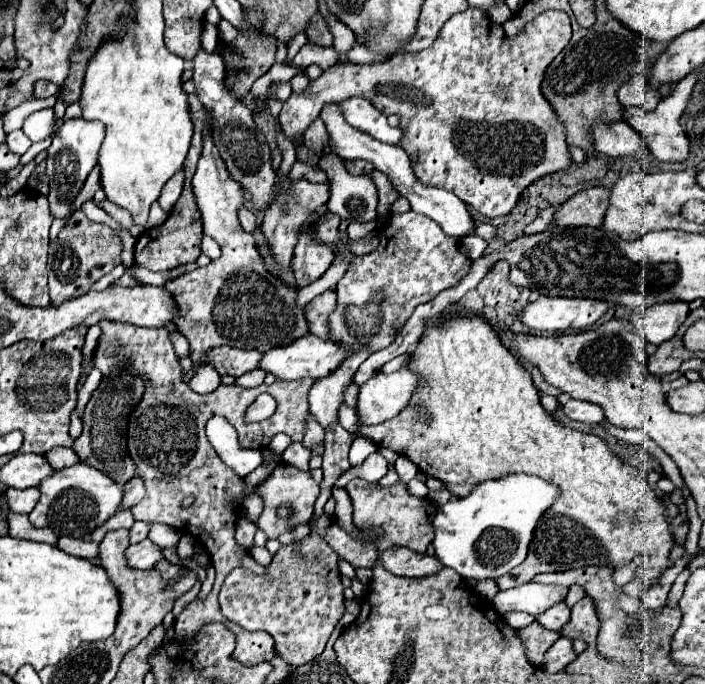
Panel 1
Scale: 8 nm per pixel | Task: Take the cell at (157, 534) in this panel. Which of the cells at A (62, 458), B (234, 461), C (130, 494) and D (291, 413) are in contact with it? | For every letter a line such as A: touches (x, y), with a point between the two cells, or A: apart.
A: apart
B: apart
C: apart
D: touches (167, 525)

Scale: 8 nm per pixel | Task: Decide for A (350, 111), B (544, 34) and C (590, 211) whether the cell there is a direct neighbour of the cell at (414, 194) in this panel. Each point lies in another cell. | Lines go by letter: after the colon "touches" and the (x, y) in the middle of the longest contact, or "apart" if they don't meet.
A: touches (360, 129)
B: touches (429, 185)
C: apart

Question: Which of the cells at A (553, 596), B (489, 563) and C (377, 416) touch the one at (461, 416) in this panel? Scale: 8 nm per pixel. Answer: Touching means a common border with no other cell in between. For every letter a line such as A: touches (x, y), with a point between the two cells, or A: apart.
A: touches (516, 586)
B: touches (539, 519)
C: touches (407, 401)

